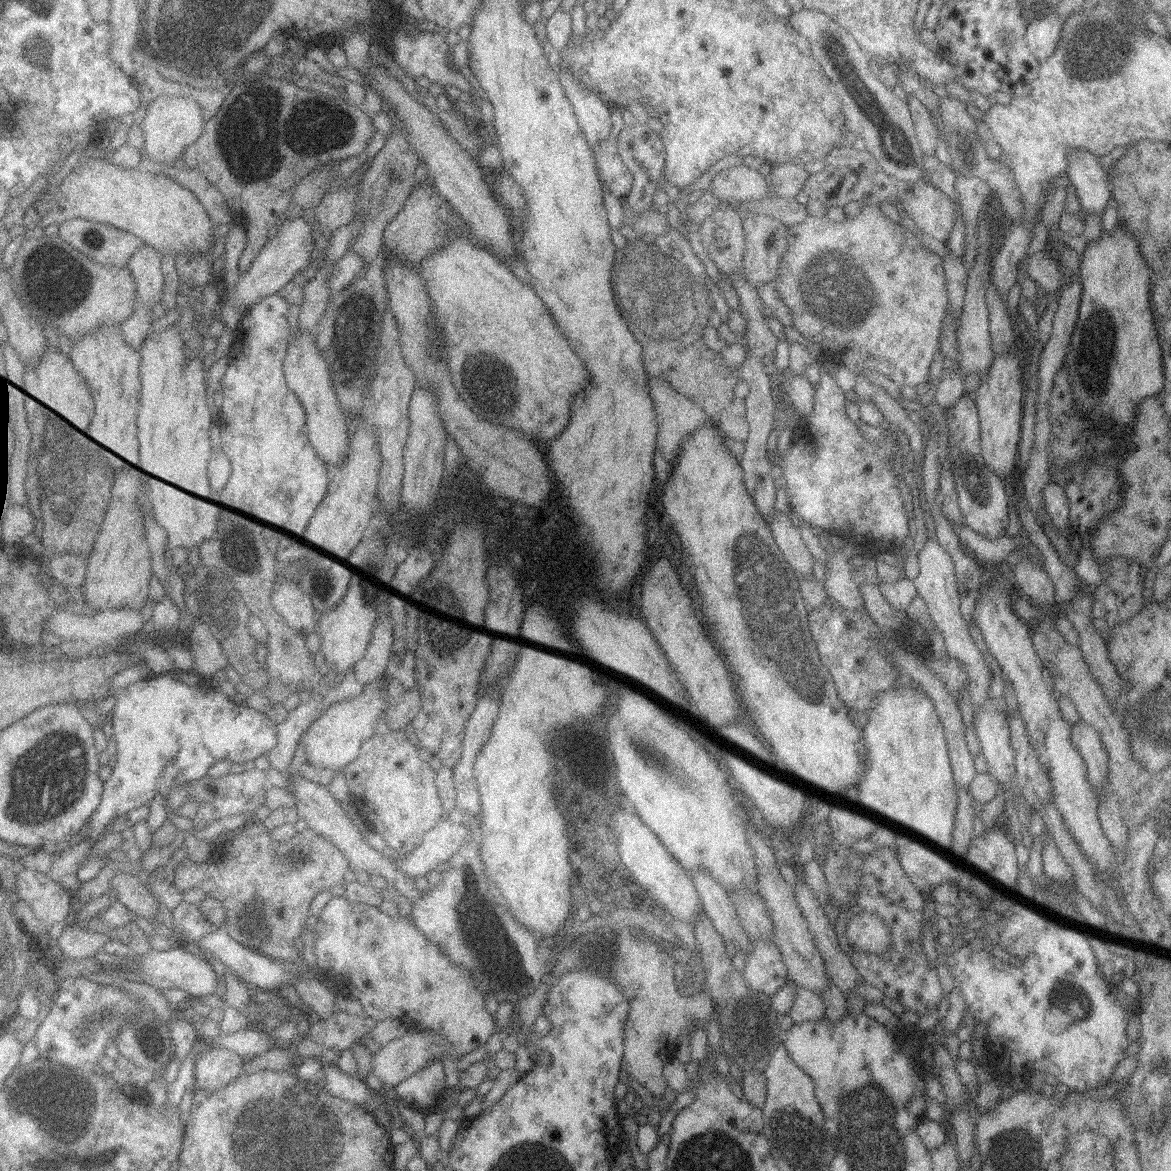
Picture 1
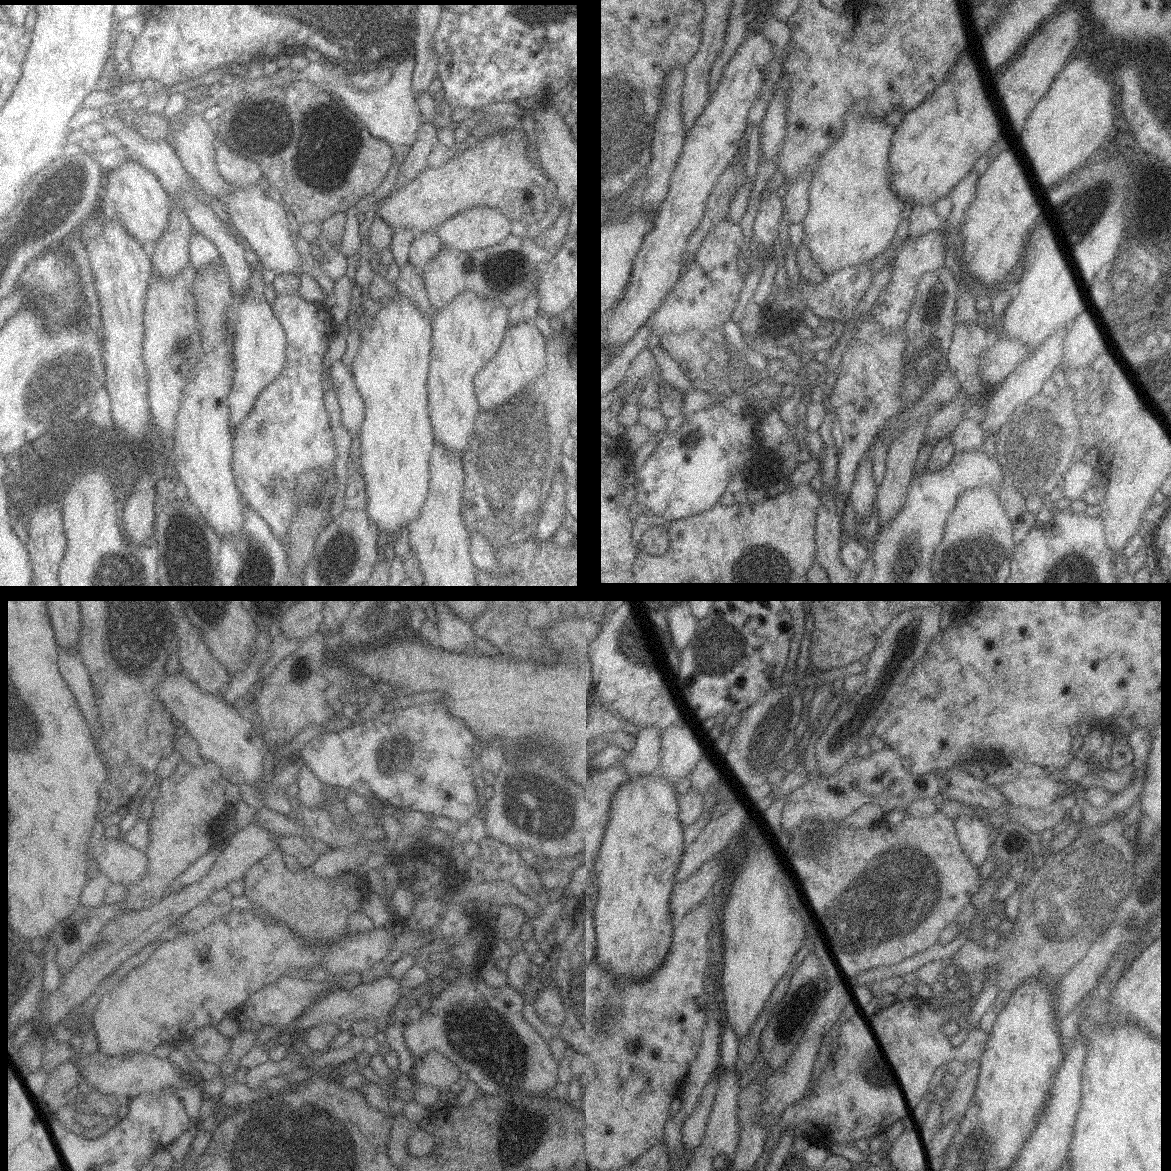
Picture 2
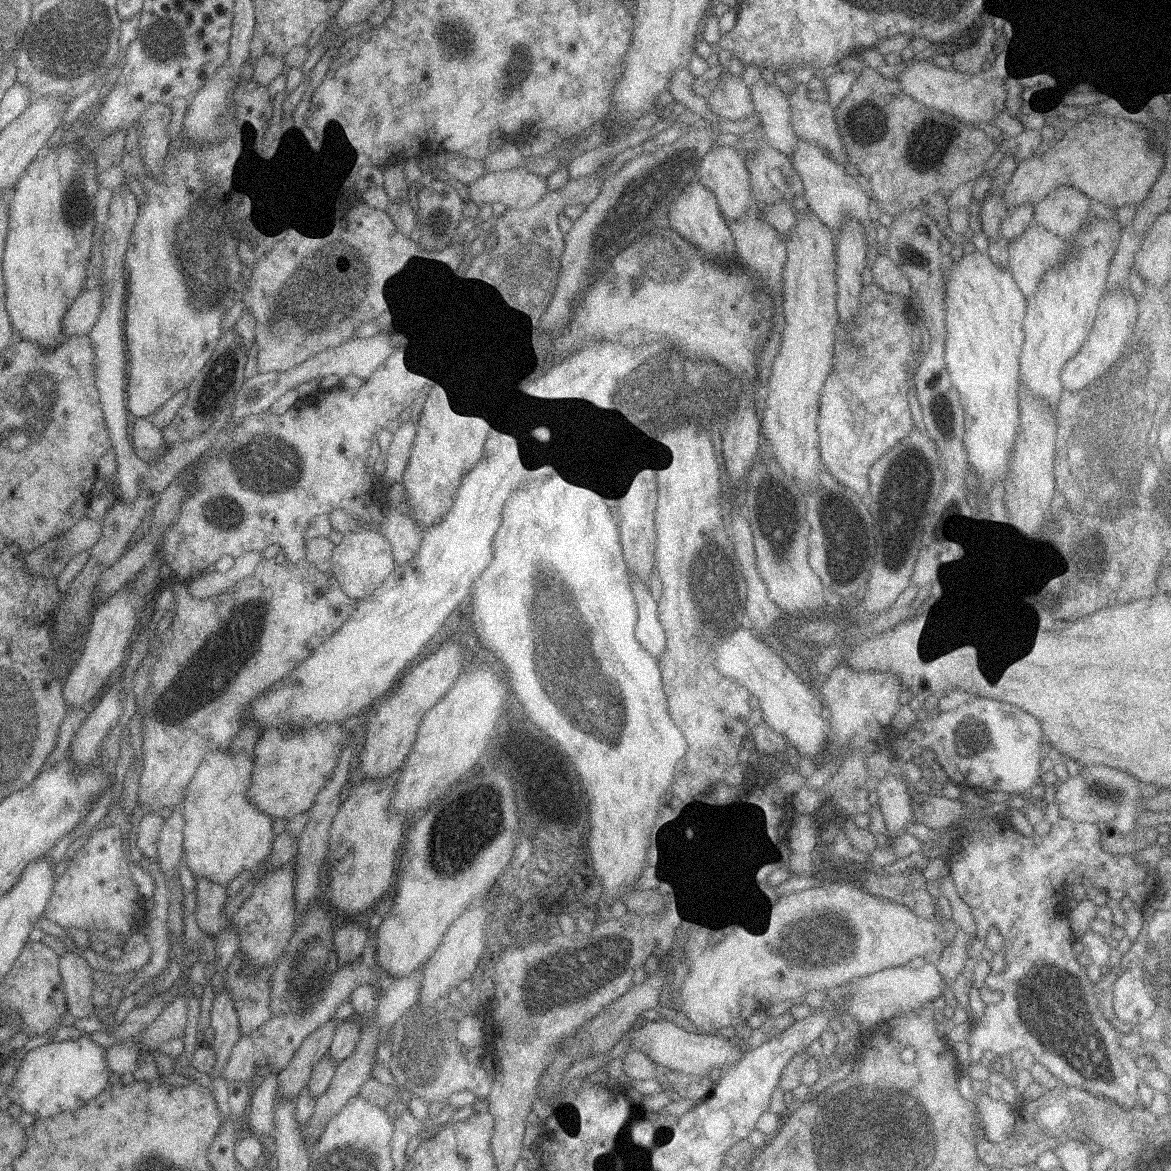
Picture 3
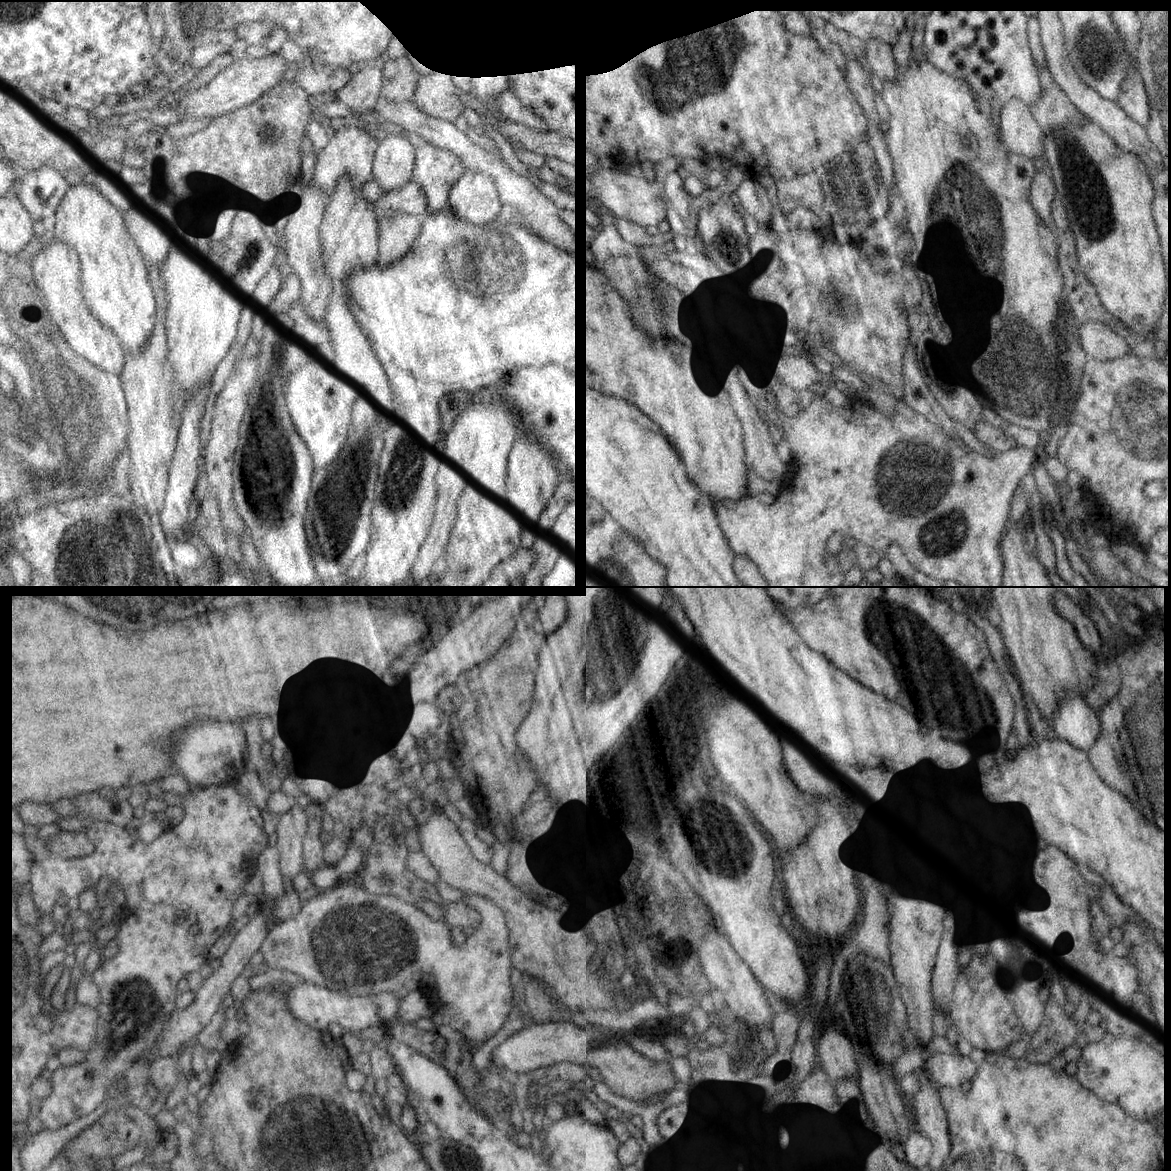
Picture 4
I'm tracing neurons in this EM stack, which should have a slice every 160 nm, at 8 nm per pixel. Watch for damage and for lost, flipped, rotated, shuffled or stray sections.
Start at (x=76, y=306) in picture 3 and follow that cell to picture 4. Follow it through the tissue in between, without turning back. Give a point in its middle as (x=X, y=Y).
(x=1099, y=342)

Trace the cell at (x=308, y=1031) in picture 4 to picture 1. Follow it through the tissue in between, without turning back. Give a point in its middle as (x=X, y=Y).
(x=282, y=1162)

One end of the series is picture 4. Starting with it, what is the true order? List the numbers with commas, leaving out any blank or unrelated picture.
4, 3, 2, 1

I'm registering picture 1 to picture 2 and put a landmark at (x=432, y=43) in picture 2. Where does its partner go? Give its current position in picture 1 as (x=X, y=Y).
(x=140, y=41)

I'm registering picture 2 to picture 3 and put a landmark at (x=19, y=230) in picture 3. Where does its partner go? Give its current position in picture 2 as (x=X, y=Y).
(x=606, y=825)

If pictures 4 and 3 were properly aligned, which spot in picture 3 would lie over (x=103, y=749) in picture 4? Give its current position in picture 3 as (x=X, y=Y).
(x=1081, y=742)

